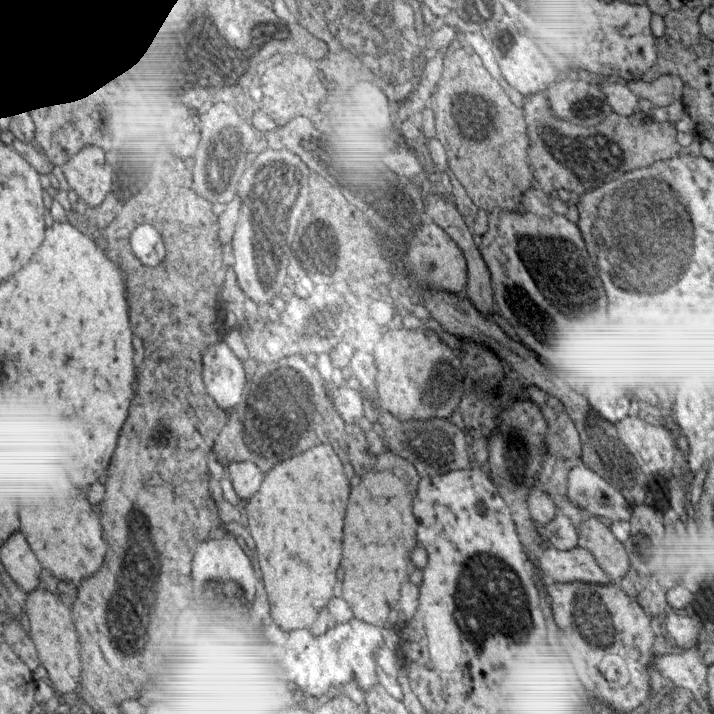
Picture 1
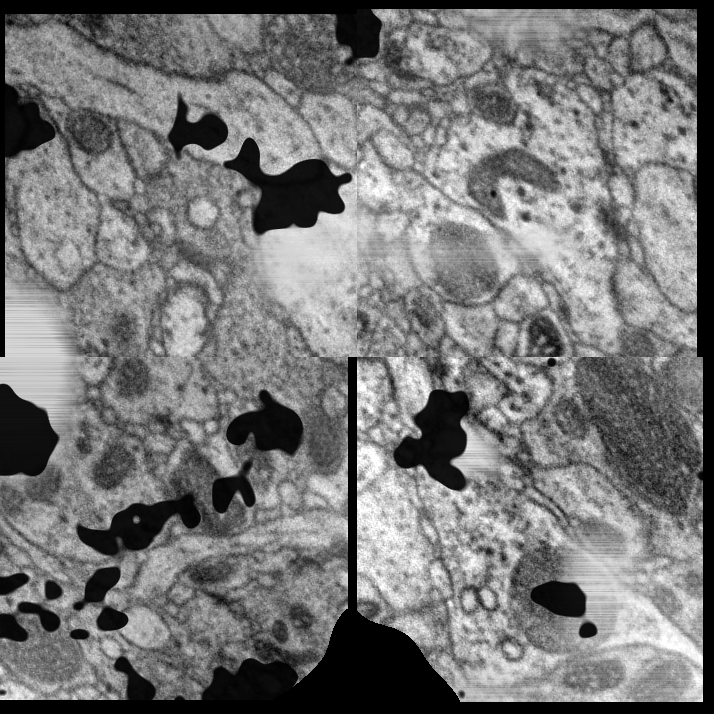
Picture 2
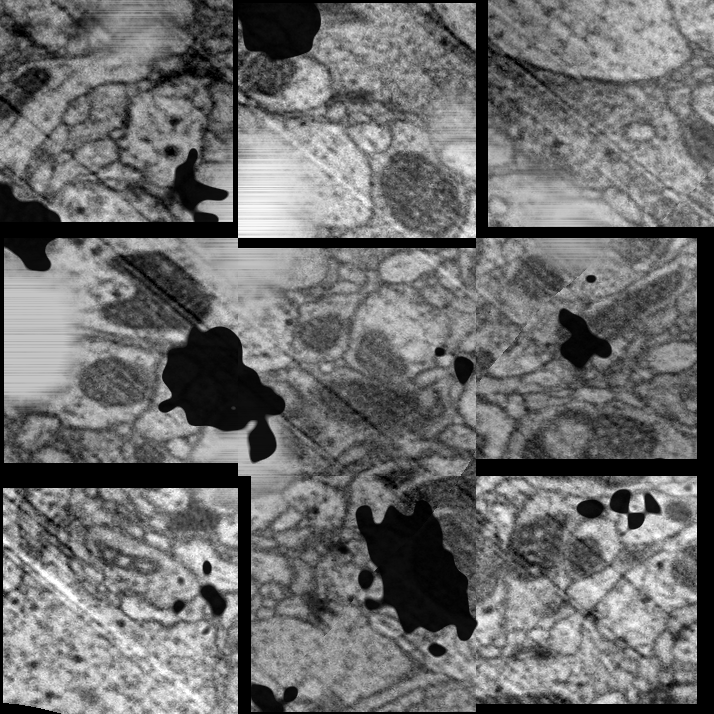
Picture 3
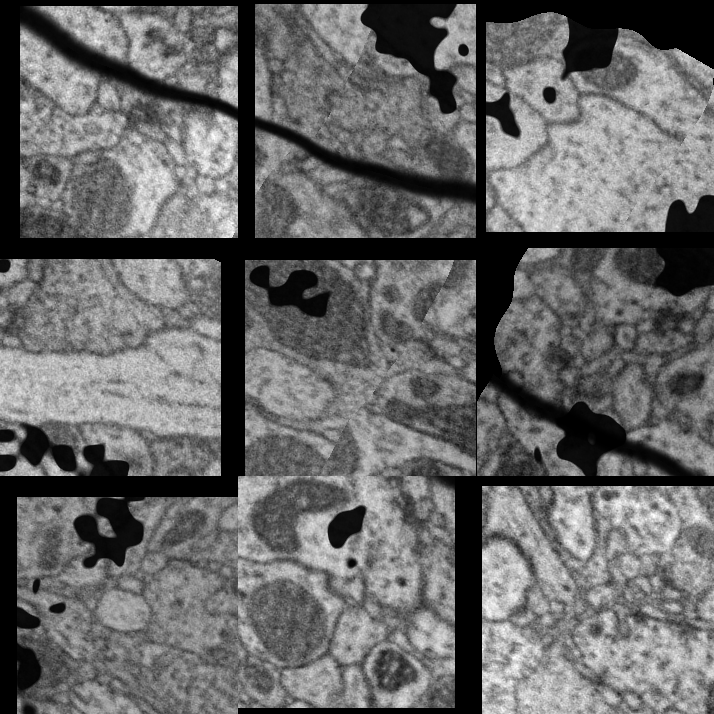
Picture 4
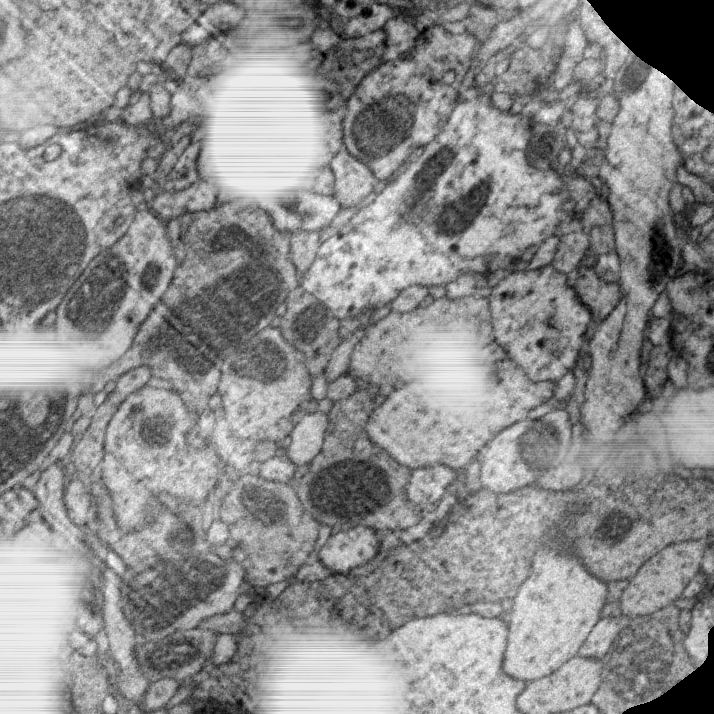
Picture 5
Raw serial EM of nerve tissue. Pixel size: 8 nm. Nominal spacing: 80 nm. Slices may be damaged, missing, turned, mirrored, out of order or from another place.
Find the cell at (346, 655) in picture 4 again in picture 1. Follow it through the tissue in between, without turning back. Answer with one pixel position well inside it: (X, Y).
(575, 565)

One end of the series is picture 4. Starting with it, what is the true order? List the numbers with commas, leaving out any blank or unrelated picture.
4, 2, 5, 3, 1

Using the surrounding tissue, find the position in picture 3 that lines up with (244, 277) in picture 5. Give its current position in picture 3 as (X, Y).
(319, 416)

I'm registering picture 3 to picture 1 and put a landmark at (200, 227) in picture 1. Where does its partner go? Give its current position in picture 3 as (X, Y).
(636, 186)

